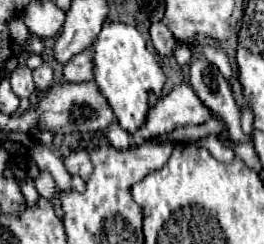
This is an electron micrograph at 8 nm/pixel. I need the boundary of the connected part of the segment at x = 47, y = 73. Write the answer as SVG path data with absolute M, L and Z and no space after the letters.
M42 63L38 69L34 69L34 83L36 83L36 89L40 91L52 85L52 69L48 67L48 63Z

